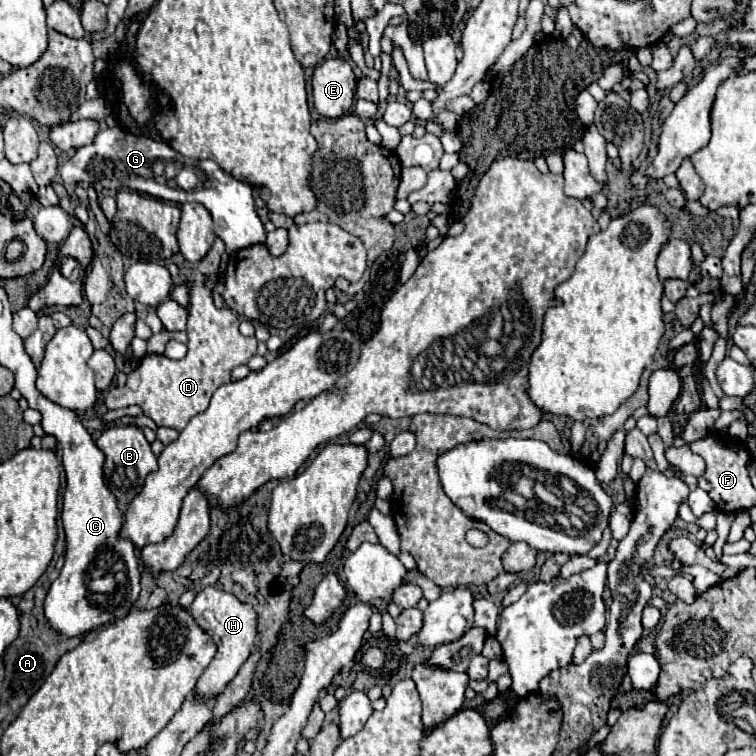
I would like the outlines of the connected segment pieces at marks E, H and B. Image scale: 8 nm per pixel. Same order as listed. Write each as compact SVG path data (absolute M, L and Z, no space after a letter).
M325 59L313 73L313 107L319 115L335 119L353 109L355 75L345 59Z
M205 587L201 593L197 593L197 597L191 605L191 615L197 619L197 623L201 627L205 627L211 633L211 637L217 645L215 657L211 659L211 663L207 665L207 669L203 671L203 675L199 677L197 687L195 687L197 695L213 697L225 689L225 685L237 675L239 667L251 655L251 651L255 647L255 635L257 635L257 613L253 611L251 605L239 601L235 595L219 591L215 587Z
M127 425L127 427L107 427L101 433L101 437L97 439L97 445L105 453L103 477L107 481L107 487L117 497L119 509L125 513L129 501L141 491L145 477L157 469L157 457L153 455L151 445L145 439L143 431L139 427L133 427L133 425Z

